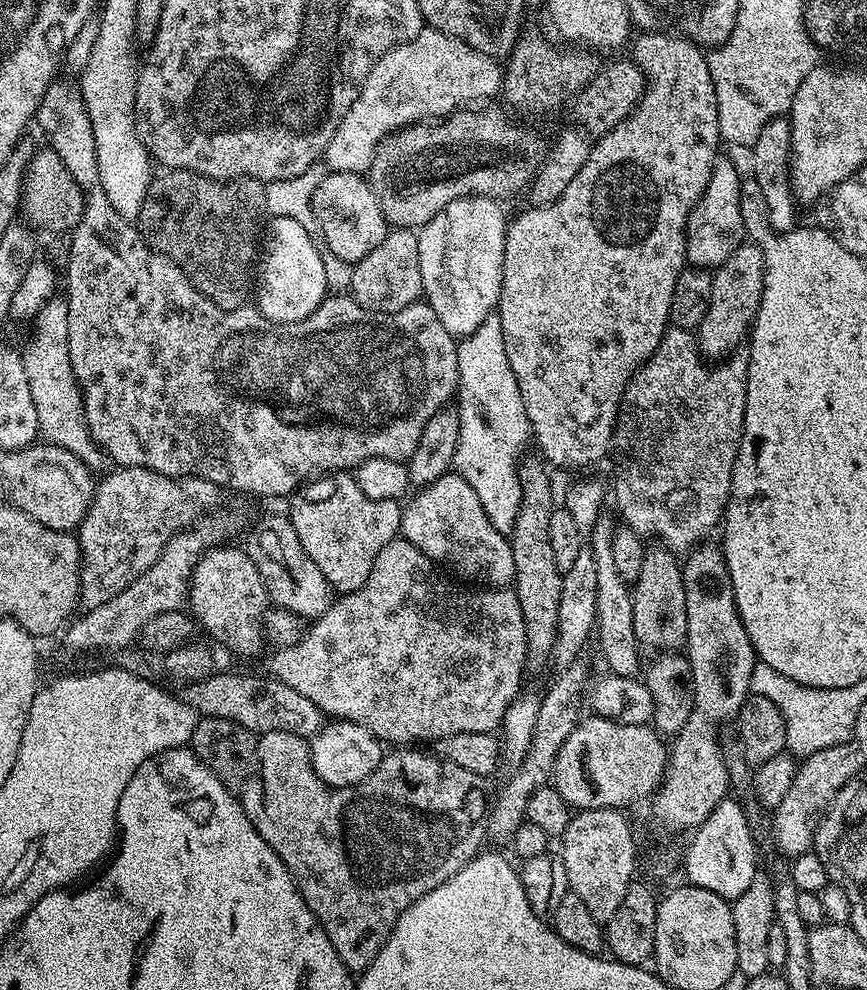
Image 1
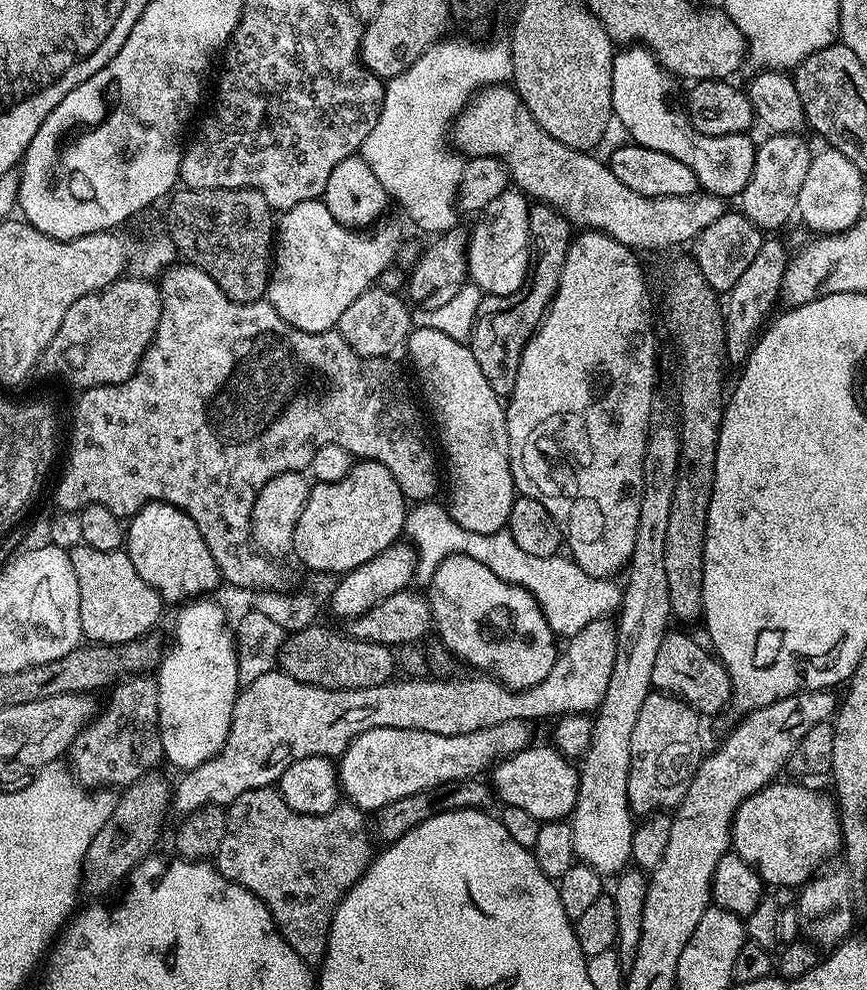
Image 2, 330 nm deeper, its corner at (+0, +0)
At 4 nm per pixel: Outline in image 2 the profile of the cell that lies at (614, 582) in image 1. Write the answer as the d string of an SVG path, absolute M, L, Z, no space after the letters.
M584 230L569 243L558 290L554 294L552 305L548 307L548 313L544 315L544 321L522 350L522 362L516 371L514 390L507 397L504 409L506 433L509 435L509 470L513 474L517 493L542 502L542 506L550 510L550 518L558 522L563 543L572 551L569 553L571 559L575 560L576 567L584 571L584 575L593 576L602 582L612 578L619 568L621 571L634 554L642 510L644 459L648 433L653 423L652 399L656 396L656 332L652 329L652 300L648 297L648 284L644 281L644 272L640 269L636 256L633 249L622 246L622 242L610 238L605 232Z

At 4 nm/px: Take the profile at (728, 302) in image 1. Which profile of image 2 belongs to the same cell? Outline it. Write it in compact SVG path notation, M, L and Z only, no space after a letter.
M791 132L765 137L764 141L756 144L752 177L738 197L739 211L761 230L780 228L791 216L797 215L798 194L802 191L802 181L806 179L814 155L813 149L808 149L807 142L803 140L803 135Z

